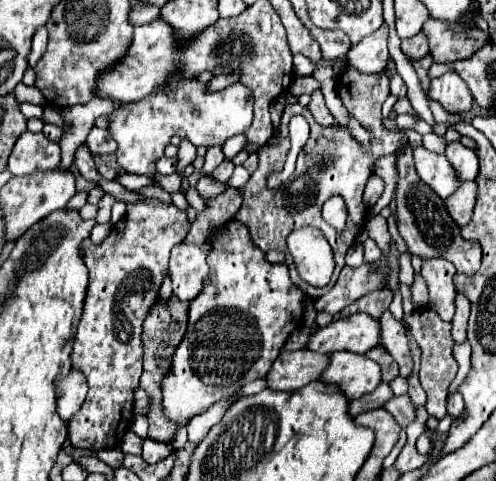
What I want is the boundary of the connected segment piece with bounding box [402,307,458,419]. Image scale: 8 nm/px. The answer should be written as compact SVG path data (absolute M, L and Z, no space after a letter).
M418 307L418 309L414 309L410 315L404 315L402 323L410 331L410 335L414 337L414 341L420 343L422 357L420 357L420 373L418 373L418 377L420 377L422 389L428 395L426 409L428 409L428 413L432 417L442 419L442 417L446 417L448 387L450 387L450 383L452 383L452 379L456 377L456 371L458 371L458 363L452 357L452 345L454 345L452 335L450 335L452 323L442 321L440 315L436 315L436 311L432 311L430 307Z

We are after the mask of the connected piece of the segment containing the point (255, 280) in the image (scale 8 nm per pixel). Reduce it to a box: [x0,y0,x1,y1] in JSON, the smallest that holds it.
[162,223,306,451]

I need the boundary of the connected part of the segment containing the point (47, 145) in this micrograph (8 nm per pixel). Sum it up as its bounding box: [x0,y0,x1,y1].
[8,131,60,175]

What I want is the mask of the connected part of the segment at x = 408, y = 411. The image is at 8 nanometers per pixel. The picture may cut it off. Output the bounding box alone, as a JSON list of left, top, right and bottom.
[383,394,414,429]

